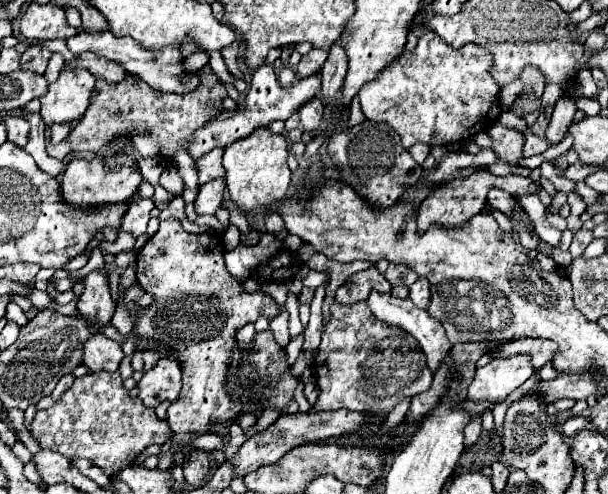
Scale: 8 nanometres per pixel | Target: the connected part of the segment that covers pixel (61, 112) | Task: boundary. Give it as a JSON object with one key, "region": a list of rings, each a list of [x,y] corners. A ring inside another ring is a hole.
{"region":[[[64,67],[58,79],[50,83],[48,93],[40,97],[40,115],[46,127],[50,127],[52,123],[66,123],[82,117],[90,103],[94,83],[96,77],[90,71]]]}

